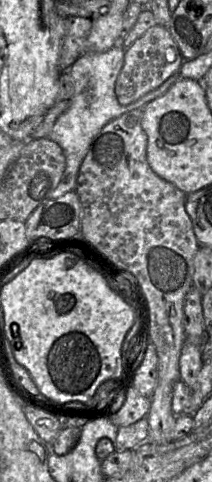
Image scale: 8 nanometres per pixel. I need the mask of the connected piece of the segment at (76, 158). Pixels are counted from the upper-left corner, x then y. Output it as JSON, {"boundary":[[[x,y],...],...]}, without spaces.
{"boundary":[[[115,46],[107,52],[84,52],[69,68],[74,80],[74,96],[69,102],[67,110],[56,121],[51,133],[56,135],[54,140],[62,148],[66,159],[66,167],[60,183],[53,193],[65,195],[70,191],[76,191],[76,181],[83,159],[94,137],[113,119],[143,108],[149,102],[162,96],[180,78],[180,72],[169,77],[161,86],[142,96],[139,100],[129,105],[121,105],[115,93],[115,83],[124,65],[126,47]]]}

